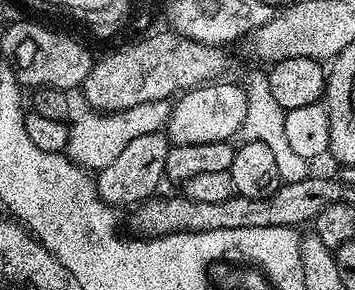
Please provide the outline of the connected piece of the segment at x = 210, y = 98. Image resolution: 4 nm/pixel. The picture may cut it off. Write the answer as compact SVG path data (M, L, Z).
M221 79L189 89L175 98L168 113L166 136L172 145L232 141L239 134L245 119L246 95L243 88L239 84L231 85L228 79Z

